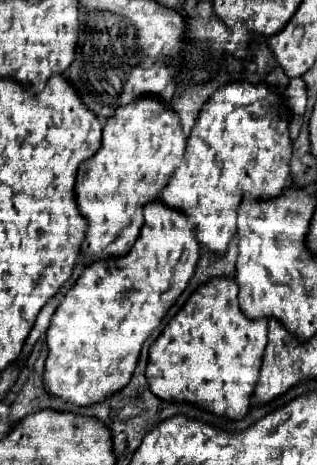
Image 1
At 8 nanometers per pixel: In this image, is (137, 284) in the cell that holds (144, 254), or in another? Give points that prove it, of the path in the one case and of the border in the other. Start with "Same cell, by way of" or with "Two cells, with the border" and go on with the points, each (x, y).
Same cell, by way of (138, 268)

